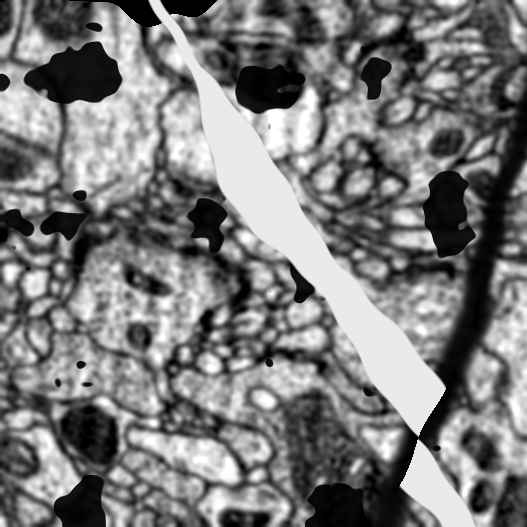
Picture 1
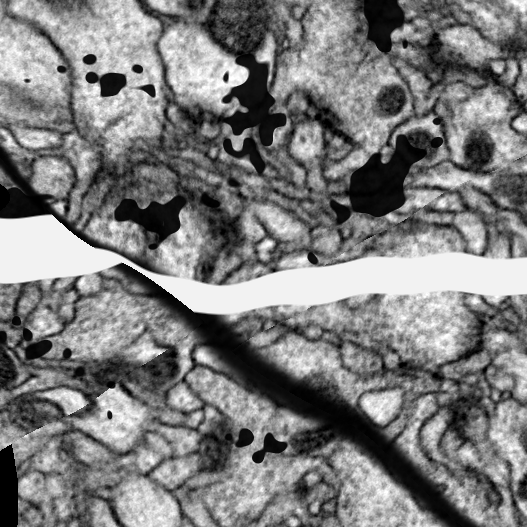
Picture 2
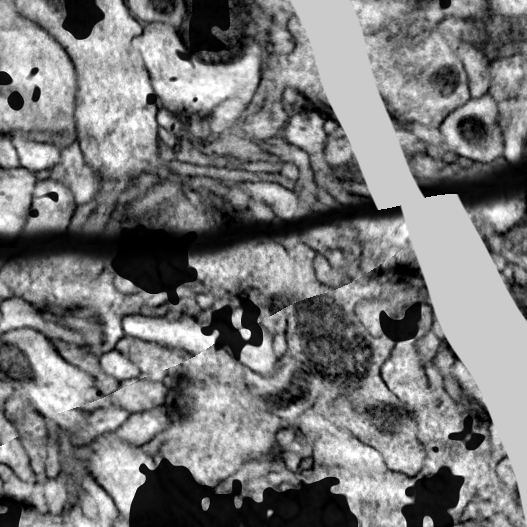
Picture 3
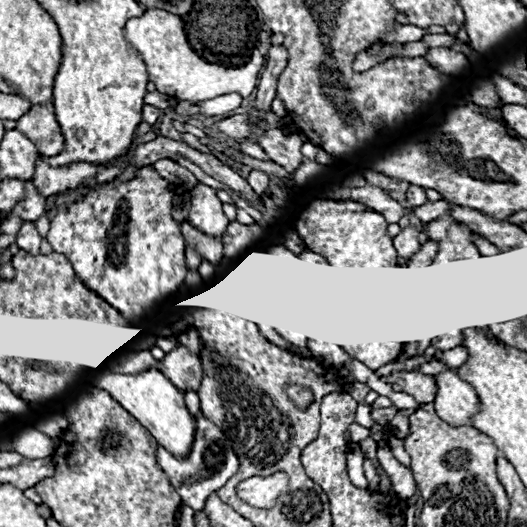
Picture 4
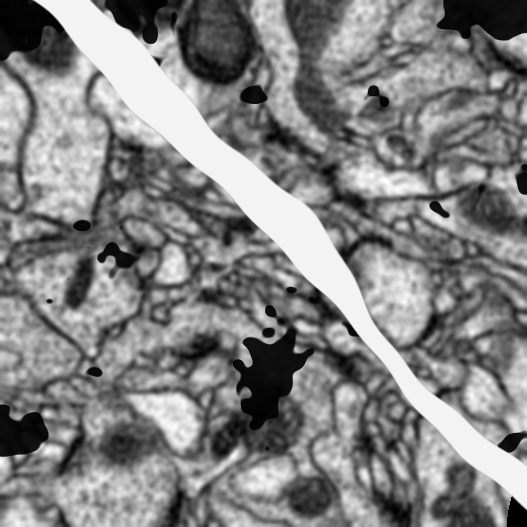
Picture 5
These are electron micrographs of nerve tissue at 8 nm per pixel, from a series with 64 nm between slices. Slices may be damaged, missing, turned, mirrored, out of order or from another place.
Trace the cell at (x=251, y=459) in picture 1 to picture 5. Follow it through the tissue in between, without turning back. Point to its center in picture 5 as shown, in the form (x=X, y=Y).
(x=211, y=370)

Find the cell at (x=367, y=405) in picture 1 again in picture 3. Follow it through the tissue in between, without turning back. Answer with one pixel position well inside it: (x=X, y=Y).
(x=337, y=279)

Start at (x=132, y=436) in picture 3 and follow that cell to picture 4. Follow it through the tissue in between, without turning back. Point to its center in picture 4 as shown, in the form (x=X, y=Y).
(x=30, y=473)

